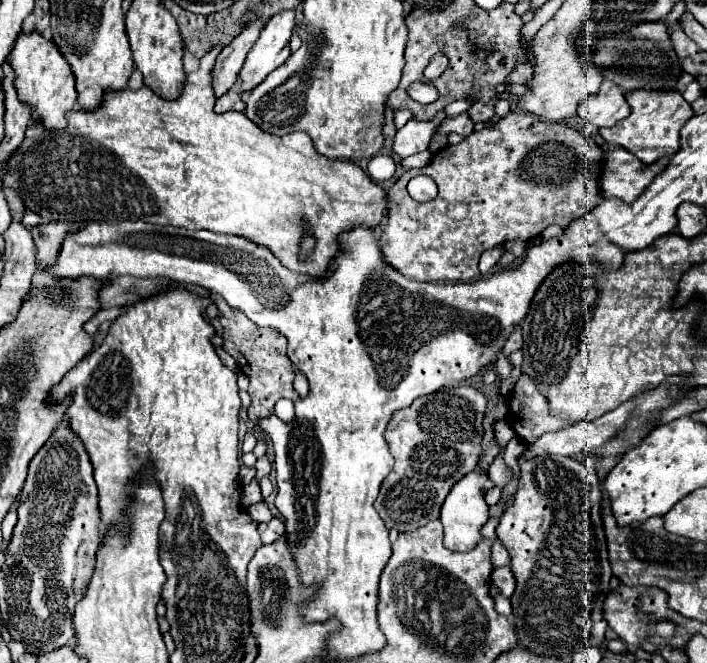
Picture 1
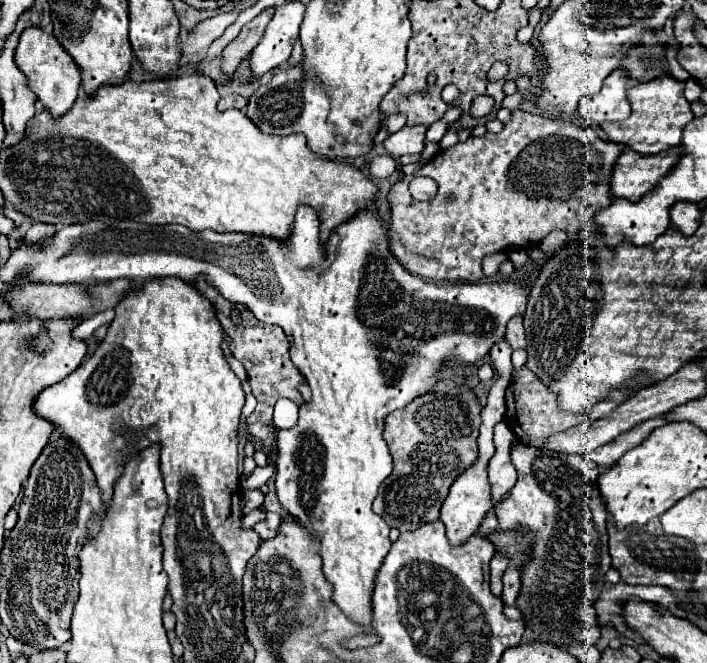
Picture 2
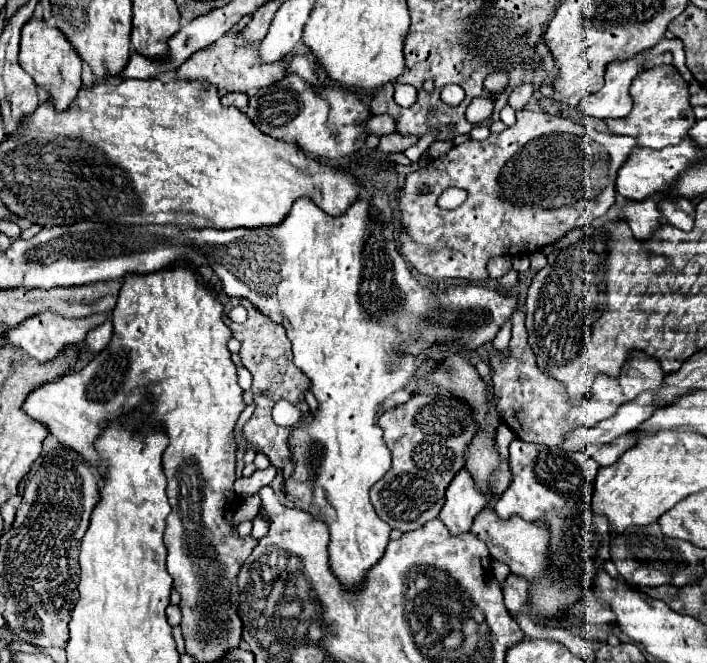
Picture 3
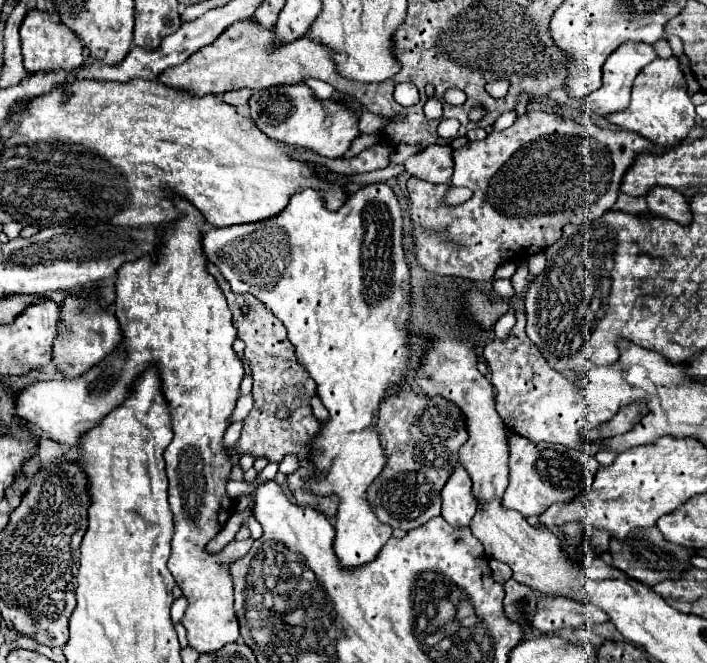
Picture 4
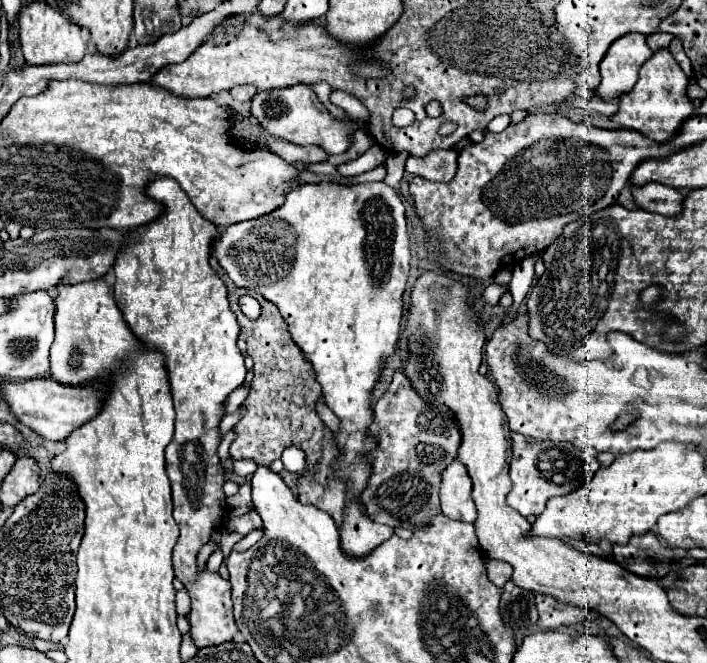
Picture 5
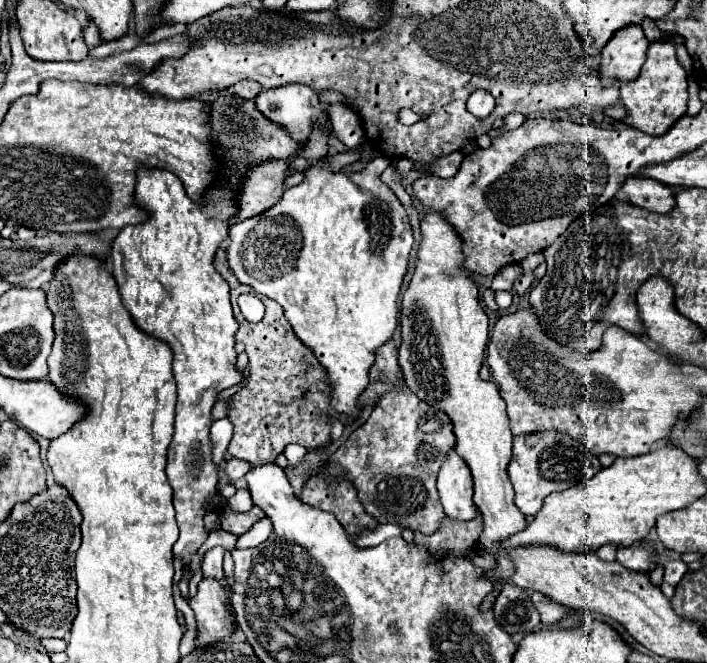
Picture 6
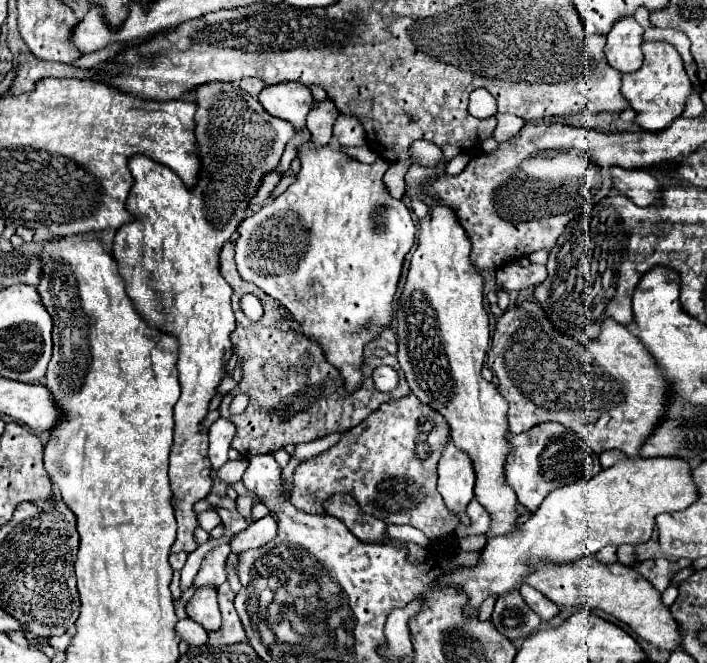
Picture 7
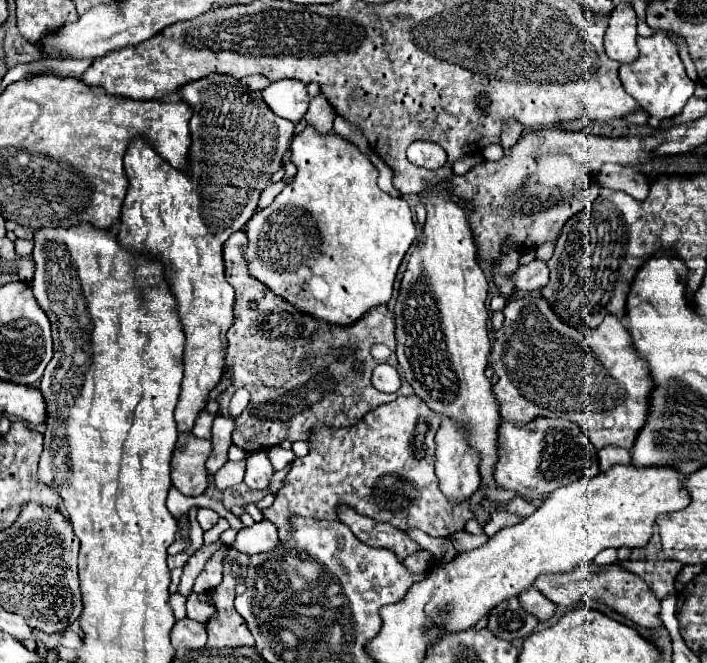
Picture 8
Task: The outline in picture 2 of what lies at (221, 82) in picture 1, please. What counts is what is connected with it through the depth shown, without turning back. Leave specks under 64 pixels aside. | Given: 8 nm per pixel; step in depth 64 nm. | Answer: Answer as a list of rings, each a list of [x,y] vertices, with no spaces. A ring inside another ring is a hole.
[[[266,8],[262,10],[252,22],[248,22],[242,32],[224,48],[224,72],[232,74],[234,68],[240,64],[240,60],[244,60],[244,56],[248,56],[252,52],[252,48],[260,42],[260,36],[264,34],[264,28],[268,26],[268,22],[274,16],[274,8]]]

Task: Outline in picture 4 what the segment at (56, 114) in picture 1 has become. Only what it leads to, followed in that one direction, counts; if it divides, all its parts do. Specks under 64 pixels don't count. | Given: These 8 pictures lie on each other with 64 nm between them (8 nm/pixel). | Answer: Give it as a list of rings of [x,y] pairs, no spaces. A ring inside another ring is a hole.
[[[32,10],[24,18],[20,26],[20,38],[22,38],[22,56],[24,56],[24,68],[28,72],[38,72],[38,70],[58,70],[64,68],[68,72],[76,70],[78,66],[84,64],[84,44],[78,40],[76,32],[72,32],[66,24],[54,22],[50,12],[40,12]]]

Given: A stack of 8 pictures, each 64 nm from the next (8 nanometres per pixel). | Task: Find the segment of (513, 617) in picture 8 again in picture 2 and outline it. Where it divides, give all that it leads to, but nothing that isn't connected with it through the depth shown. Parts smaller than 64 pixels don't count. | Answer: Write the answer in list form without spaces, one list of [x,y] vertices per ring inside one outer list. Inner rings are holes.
[[[508,566],[508,570],[504,572],[504,592],[502,592],[502,600],[506,606],[514,606],[516,600],[518,600],[518,594],[520,594],[520,584],[522,584],[522,576],[520,576],[520,570],[516,566]]]

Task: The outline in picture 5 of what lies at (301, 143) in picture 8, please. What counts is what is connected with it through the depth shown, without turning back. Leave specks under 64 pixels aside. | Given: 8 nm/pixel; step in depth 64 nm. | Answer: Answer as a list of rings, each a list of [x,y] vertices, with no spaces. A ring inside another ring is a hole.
[[[384,182],[302,184],[290,190],[286,202],[268,216],[226,226],[214,246],[214,256],[236,286],[252,288],[280,308],[292,340],[300,346],[304,356],[312,360],[326,406],[342,420],[340,432],[334,436],[336,446],[342,448],[334,468],[336,476],[346,480],[348,490],[352,492],[346,502],[344,524],[340,528],[342,548],[350,556],[366,556],[394,534],[394,528],[380,526],[364,514],[360,492],[368,482],[370,470],[364,460],[364,452],[374,448],[374,442],[366,436],[366,428],[372,422],[370,398],[378,380],[380,358],[384,360],[392,356],[398,342],[402,292],[410,270],[410,236],[406,230],[404,204]]]

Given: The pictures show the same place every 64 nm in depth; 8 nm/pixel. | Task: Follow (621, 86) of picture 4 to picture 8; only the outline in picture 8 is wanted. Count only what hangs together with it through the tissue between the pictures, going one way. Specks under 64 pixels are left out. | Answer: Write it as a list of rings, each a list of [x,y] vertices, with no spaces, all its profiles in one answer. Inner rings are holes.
[[[624,4],[624,8],[616,8],[608,20],[608,30],[604,34],[604,48],[612,60],[620,64],[632,62],[638,56],[636,48],[636,12],[632,4]]]

